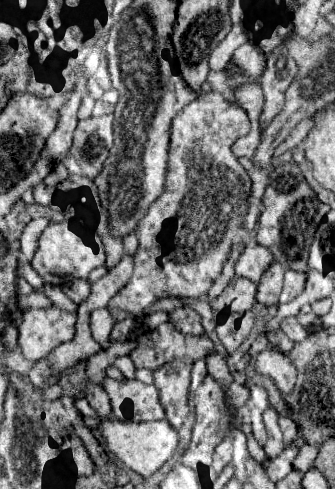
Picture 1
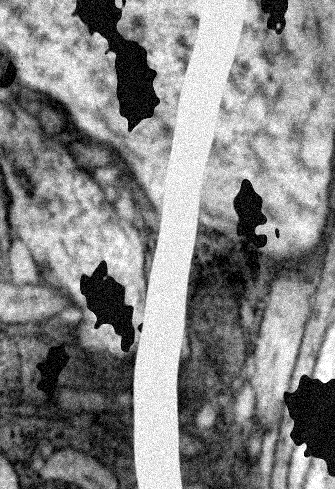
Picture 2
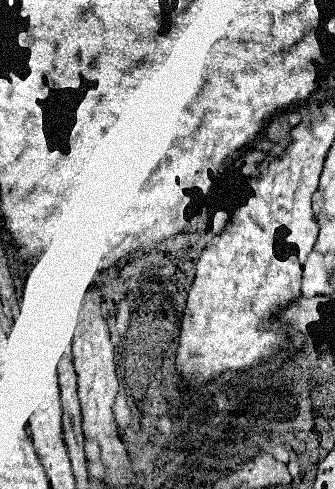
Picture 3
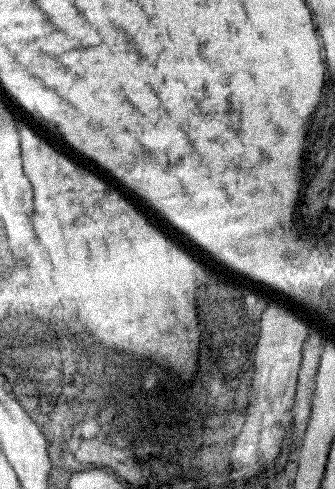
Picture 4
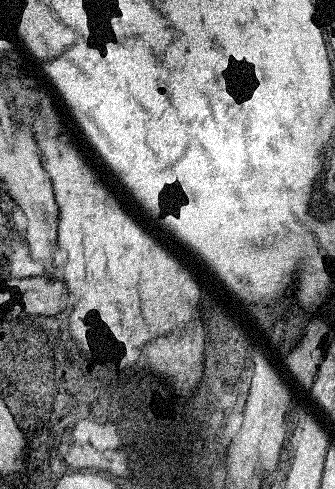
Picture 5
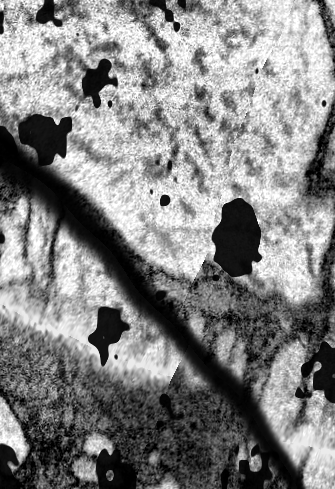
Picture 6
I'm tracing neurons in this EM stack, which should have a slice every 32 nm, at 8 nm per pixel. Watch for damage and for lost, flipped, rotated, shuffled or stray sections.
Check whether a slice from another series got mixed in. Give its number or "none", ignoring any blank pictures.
1

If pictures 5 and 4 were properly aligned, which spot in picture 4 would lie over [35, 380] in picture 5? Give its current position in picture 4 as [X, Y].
[44, 373]

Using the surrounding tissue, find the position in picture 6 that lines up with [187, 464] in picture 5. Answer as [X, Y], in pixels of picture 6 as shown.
[212, 444]

